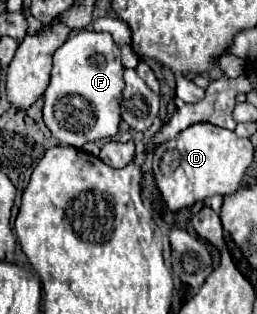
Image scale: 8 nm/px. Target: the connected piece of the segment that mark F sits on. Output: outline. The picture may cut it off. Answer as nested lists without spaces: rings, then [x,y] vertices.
[[[82,29],[54,53],[50,83],[44,91],[44,123],[52,135],[70,147],[108,139],[118,133],[120,99],[124,91],[120,47],[108,33]]]

